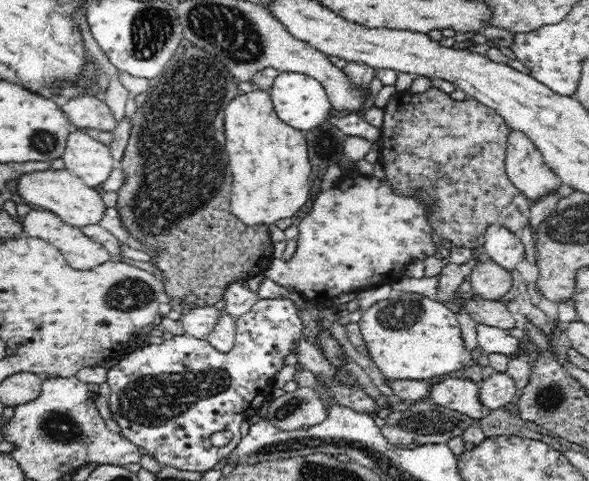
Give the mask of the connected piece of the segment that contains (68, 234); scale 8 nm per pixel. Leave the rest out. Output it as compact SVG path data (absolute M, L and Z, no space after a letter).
M35 208L30 210L30 213L23 217L22 226L23 231L18 237L35 237L53 245L56 249L60 250L60 253L66 258L67 264L74 269L90 271L90 269L100 267L100 265L104 265L104 263L111 260L110 252L101 243L90 239L78 227L67 224L50 211Z

